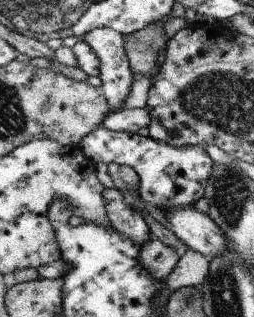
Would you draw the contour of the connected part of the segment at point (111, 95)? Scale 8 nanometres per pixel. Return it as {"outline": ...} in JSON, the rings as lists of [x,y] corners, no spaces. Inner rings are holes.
{"outline":[[[96,28],[84,34],[83,40],[89,43],[98,56],[101,63],[101,74],[99,77],[102,80],[100,91],[109,103],[110,108],[124,109],[123,101],[127,98],[132,82],[132,71],[129,64],[127,53],[125,52],[125,39],[119,31],[112,28]]]}

